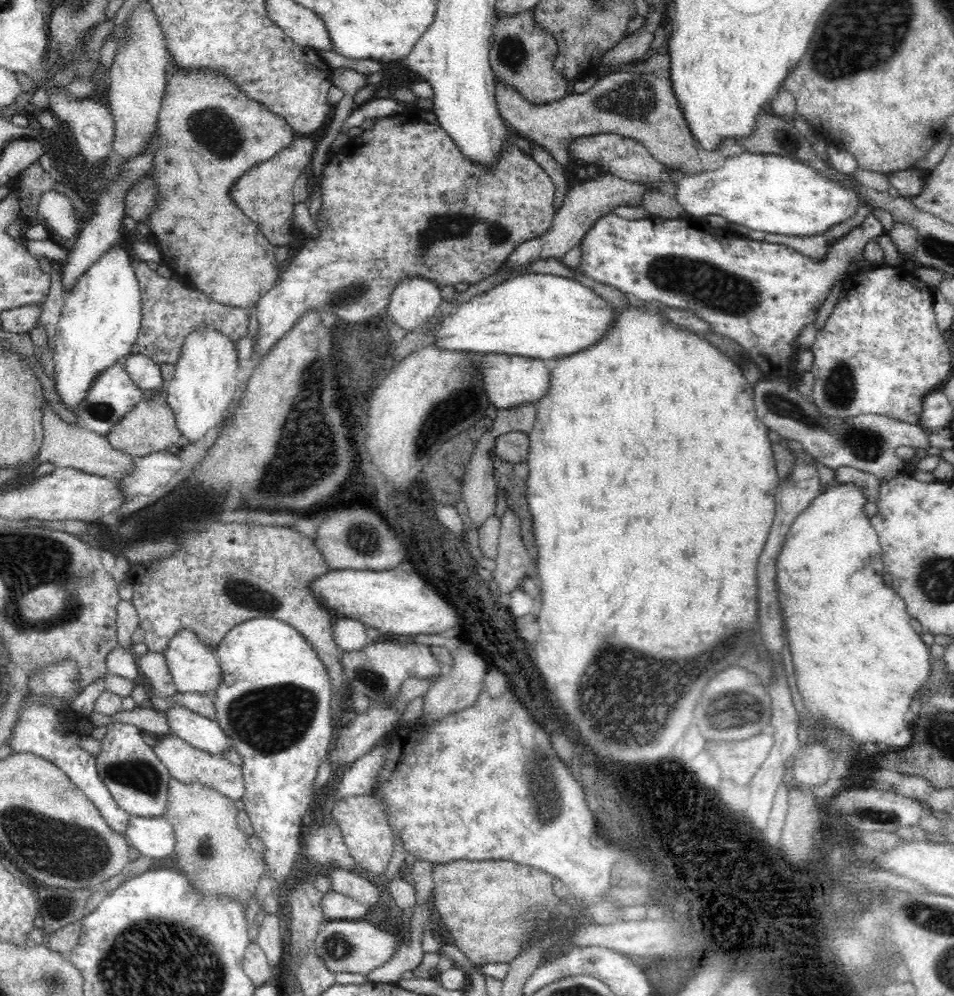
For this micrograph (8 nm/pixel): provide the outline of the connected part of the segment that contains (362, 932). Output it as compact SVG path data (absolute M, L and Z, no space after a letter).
M328 920L319 930L313 948L326 968L335 975L338 972L352 972L352 974L366 976L374 968L390 960L390 956L398 948L398 938L388 928L380 928L370 922Z

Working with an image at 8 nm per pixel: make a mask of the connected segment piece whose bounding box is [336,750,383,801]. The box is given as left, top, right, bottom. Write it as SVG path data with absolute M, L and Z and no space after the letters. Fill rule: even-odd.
M370 750L355 760L350 769L342 775L342 780L336 788L338 798L344 798L347 801L348 798L367 795L382 762L383 758L380 758L379 750Z

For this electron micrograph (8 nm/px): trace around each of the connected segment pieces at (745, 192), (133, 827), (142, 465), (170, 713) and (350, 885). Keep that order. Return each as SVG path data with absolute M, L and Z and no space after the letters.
M748 151L740 156L727 158L719 169L682 173L675 177L675 182L674 198L682 205L684 213L694 218L706 218L708 215L722 216L728 223L735 222L747 226L750 230L761 230L782 236L824 234L826 230L848 220L864 200L856 191L848 189L848 185L828 179L796 159L778 154L756 154Z
M132 815L127 826L127 833L124 837L128 845L132 845L140 856L146 856L150 862L162 860L171 856L175 848L176 832L174 826L168 821L167 816L138 816Z
M164 450L142 458L134 457L132 472L116 482L124 495L124 502L138 494L150 496L160 486L168 486L180 469L180 464L177 450Z
M172 704L164 715L172 727L172 733L198 750L221 756L231 746L217 721L190 712L179 704Z
M335 870L335 873L330 873L329 877L330 884L332 884L331 890L354 898L367 910L372 910L374 904L380 904L382 888L374 886L372 880L366 876L360 876L354 872L350 873L346 870Z

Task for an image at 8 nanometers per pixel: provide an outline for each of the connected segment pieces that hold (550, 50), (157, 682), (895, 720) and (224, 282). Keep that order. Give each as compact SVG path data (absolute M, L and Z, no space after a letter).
M530 7L518 14L495 18L493 44L489 48L489 63L494 78L514 86L520 97L532 104L548 104L568 96L570 85L562 73L555 70L558 42L547 27L536 23L536 9Z
M148 650L138 659L137 665L150 680L156 694L170 697L177 693L177 688L172 682L170 670L166 664L166 658L160 652Z
M851 483L841 484L813 498L810 506L793 519L790 534L785 534L784 542L773 560L775 600L777 600L777 610L779 610L780 616L784 616L786 638L788 638L790 650L792 650L792 658L789 662L794 662L796 686L798 686L800 696L804 698L804 708L806 708L804 712L808 714L808 718L828 721L828 725L832 725L832 727L836 727L849 735L859 748L864 744L876 744L876 746L880 746L882 753L900 752L912 740L912 727L910 727L912 721L906 720L904 714L910 710L910 702L914 700L918 688L922 688L922 684L926 684L932 658L928 645L920 639L920 635L910 625L911 616L907 613L905 602L902 602L896 591L888 587L882 579L885 576L881 559L883 554L877 532L871 525L871 520L864 513L866 502L862 489L858 489Z
M168 64L164 97L158 118L158 140L153 158L153 171L149 173L149 180L153 184L153 190L155 190L157 199L153 204L153 209L147 216L148 225L145 231L152 235L154 244L160 249L162 262L173 272L184 276L184 278L188 278L192 282L195 290L202 292L204 295L208 295L215 302L235 308L254 309L257 307L261 296L266 295L276 282L278 282L279 262L274 259L274 252L276 252L274 250L275 246L268 242L268 239L262 234L258 223L252 222L235 205L235 201L231 198L230 192L231 186L235 184L242 174L250 170L250 168L258 166L258 164L264 162L266 159L272 158L274 154L279 152L282 147L288 146L298 135L286 123L284 118L279 117L276 113L272 113L268 107L264 107L260 102L254 102L246 98L244 93L240 92L240 89L235 88L233 84L229 84L228 80L225 80L225 76L217 78L213 74L205 74L205 72L201 74L201 72L193 72L193 70L192 72L175 72L175 70L171 70L171 66Z

